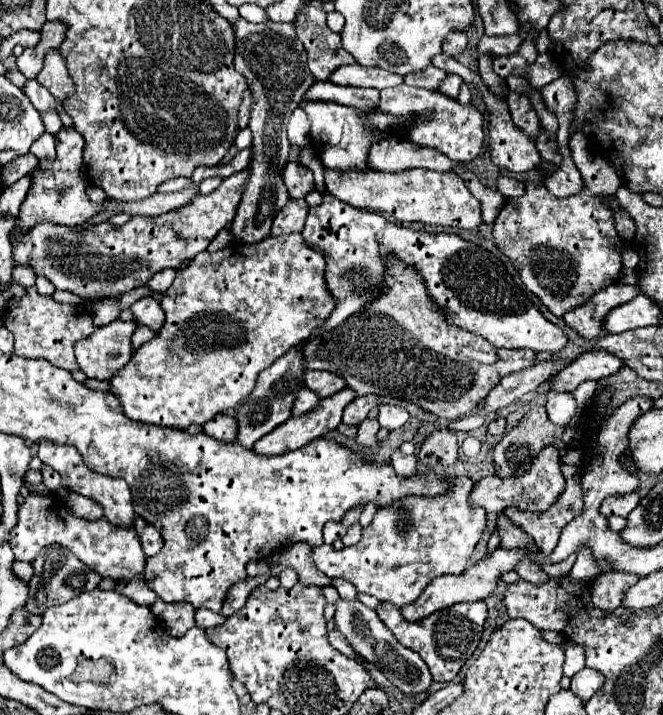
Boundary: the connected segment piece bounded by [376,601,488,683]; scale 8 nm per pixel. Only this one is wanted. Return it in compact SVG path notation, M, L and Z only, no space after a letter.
M380 601L376 607L376 613L404 647L416 651L424 659L424 663L428 665L436 683L450 683L456 679L460 667L478 647L488 609L486 609L484 601L456 603L452 607L434 611L430 617L426 617L422 621L406 621L400 613L400 607L396 607L390 601Z

